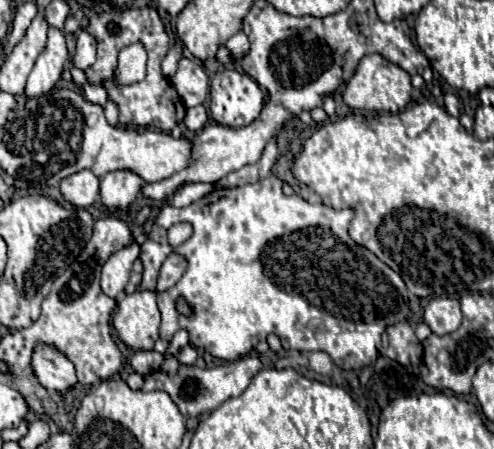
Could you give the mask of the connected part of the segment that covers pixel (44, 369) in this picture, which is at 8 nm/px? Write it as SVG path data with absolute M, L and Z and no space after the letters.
M38 342L32 350L32 368L46 390L68 390L76 384L74 364L54 346Z

